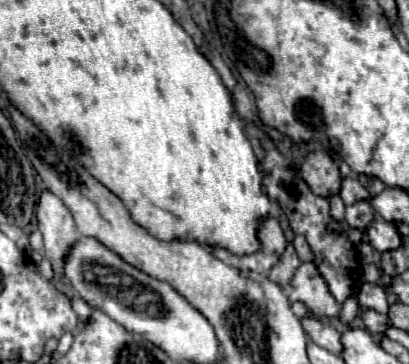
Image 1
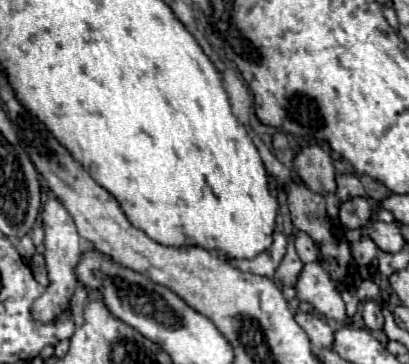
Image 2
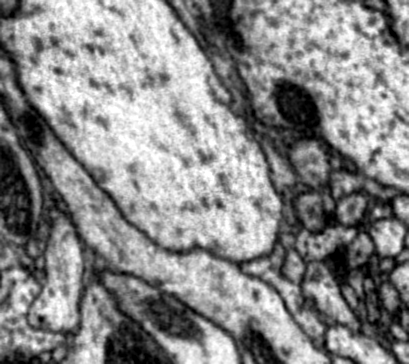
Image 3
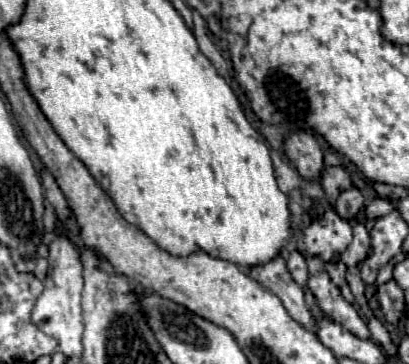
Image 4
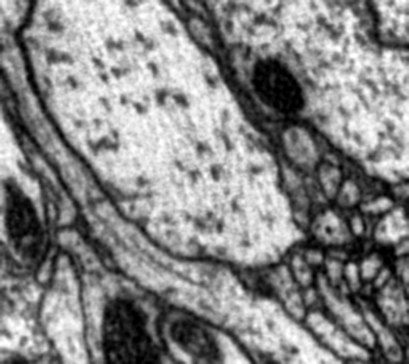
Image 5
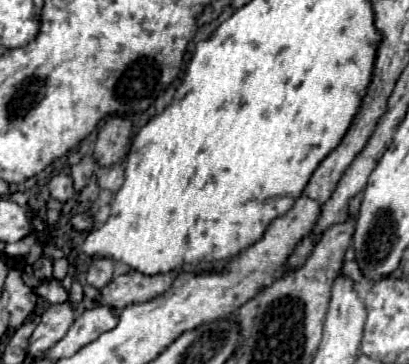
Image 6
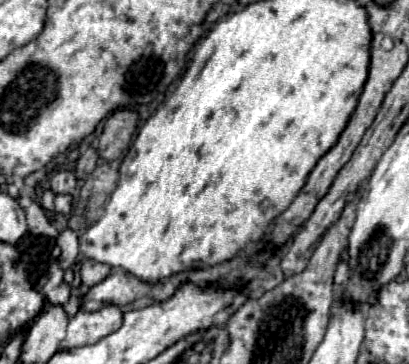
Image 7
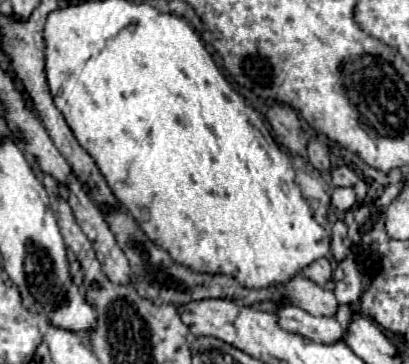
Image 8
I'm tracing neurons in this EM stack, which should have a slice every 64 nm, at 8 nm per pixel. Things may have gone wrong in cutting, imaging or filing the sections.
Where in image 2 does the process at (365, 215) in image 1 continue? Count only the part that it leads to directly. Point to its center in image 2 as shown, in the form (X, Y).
(357, 213)

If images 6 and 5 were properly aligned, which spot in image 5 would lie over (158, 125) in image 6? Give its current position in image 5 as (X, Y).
(250, 125)

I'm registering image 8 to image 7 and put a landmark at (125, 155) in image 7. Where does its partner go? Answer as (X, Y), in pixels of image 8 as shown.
(283, 155)

